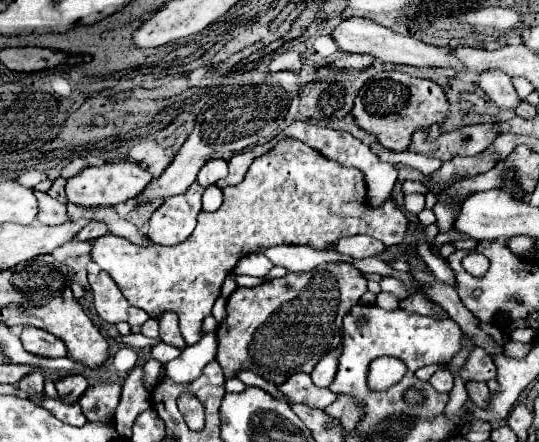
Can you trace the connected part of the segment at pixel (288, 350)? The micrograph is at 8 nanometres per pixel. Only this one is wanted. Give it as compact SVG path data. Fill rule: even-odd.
M327 262L311 272L291 272L257 288L237 288L227 300L227 320L217 328L217 362L221 364L223 374L229 378L235 376L239 368L257 368L253 370L255 374L281 384L295 372L311 372L329 350L341 344L341 320L365 292L367 278L349 262Z

